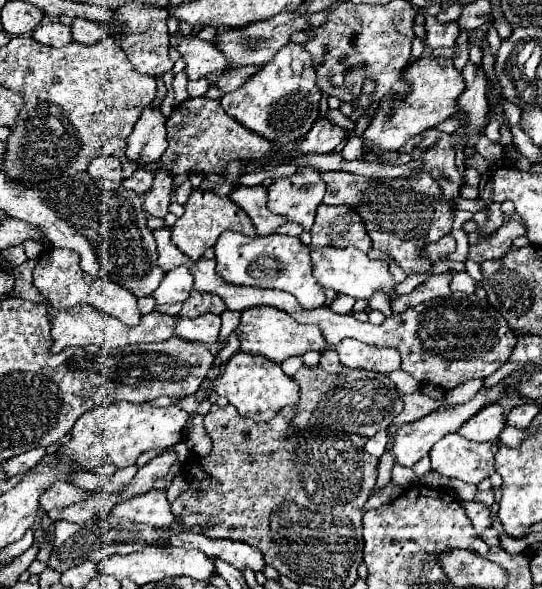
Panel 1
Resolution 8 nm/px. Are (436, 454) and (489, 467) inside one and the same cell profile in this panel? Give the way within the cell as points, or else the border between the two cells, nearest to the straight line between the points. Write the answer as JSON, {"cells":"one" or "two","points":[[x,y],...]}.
{"cells":"one","points":[[476,475]]}

